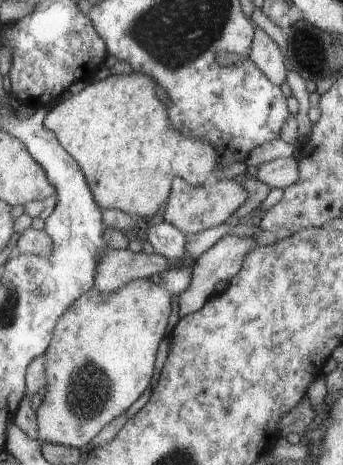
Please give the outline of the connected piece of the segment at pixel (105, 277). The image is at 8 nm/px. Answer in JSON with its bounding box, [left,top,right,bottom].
[93,248,193,292]

